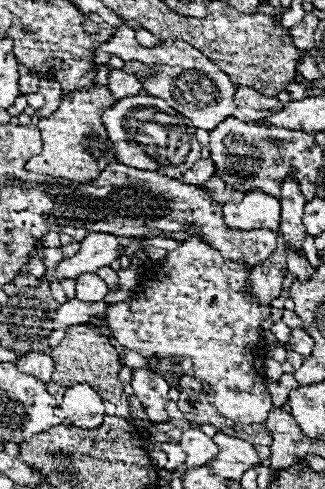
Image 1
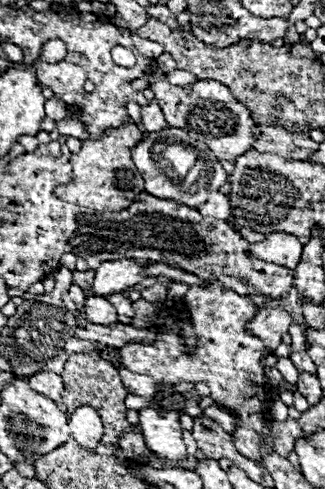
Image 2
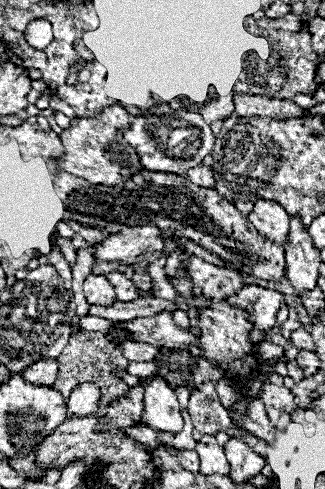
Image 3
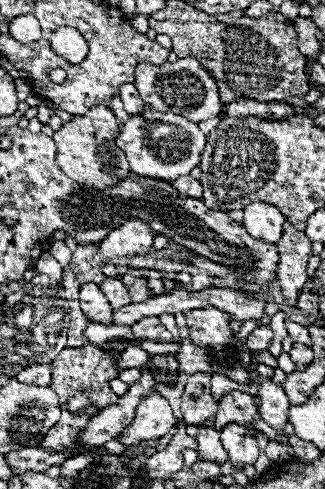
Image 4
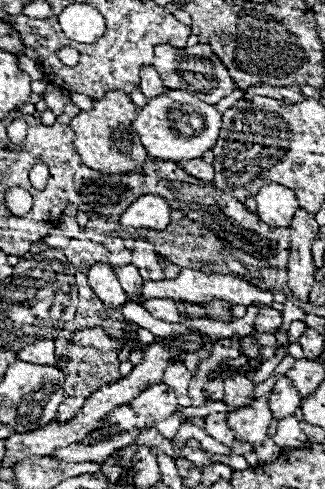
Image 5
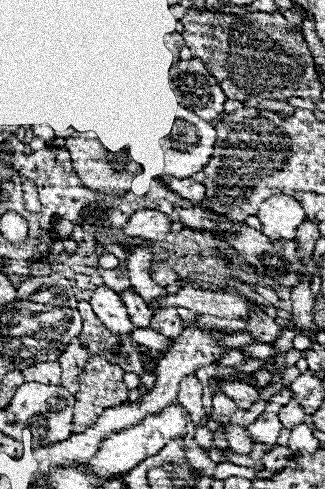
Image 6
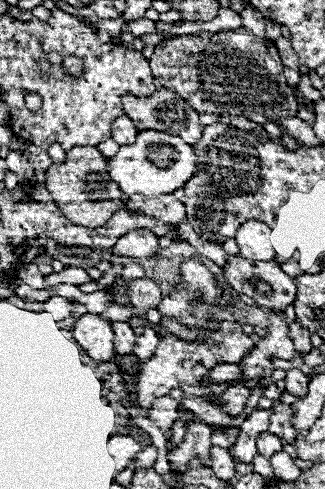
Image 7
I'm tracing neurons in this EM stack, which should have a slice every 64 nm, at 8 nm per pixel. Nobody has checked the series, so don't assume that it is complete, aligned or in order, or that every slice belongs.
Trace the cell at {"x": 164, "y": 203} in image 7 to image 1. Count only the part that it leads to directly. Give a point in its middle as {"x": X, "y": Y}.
{"x": 203, "y": 169}

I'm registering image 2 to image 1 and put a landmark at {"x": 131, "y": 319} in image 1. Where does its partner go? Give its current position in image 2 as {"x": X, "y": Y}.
{"x": 141, "y": 347}

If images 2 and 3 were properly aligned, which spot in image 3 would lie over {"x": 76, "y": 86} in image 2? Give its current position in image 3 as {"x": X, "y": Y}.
{"x": 62, "y": 65}

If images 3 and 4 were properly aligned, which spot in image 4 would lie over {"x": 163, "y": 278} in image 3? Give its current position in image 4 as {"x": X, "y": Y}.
{"x": 150, "y": 281}

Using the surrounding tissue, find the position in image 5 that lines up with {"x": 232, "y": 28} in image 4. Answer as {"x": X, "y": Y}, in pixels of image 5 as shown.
{"x": 249, "y": 13}

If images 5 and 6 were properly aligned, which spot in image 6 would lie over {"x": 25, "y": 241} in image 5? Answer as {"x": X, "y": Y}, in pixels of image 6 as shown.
{"x": 26, "y": 263}

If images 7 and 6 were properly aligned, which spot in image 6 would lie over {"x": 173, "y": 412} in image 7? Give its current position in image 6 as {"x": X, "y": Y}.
{"x": 199, "y": 391}

